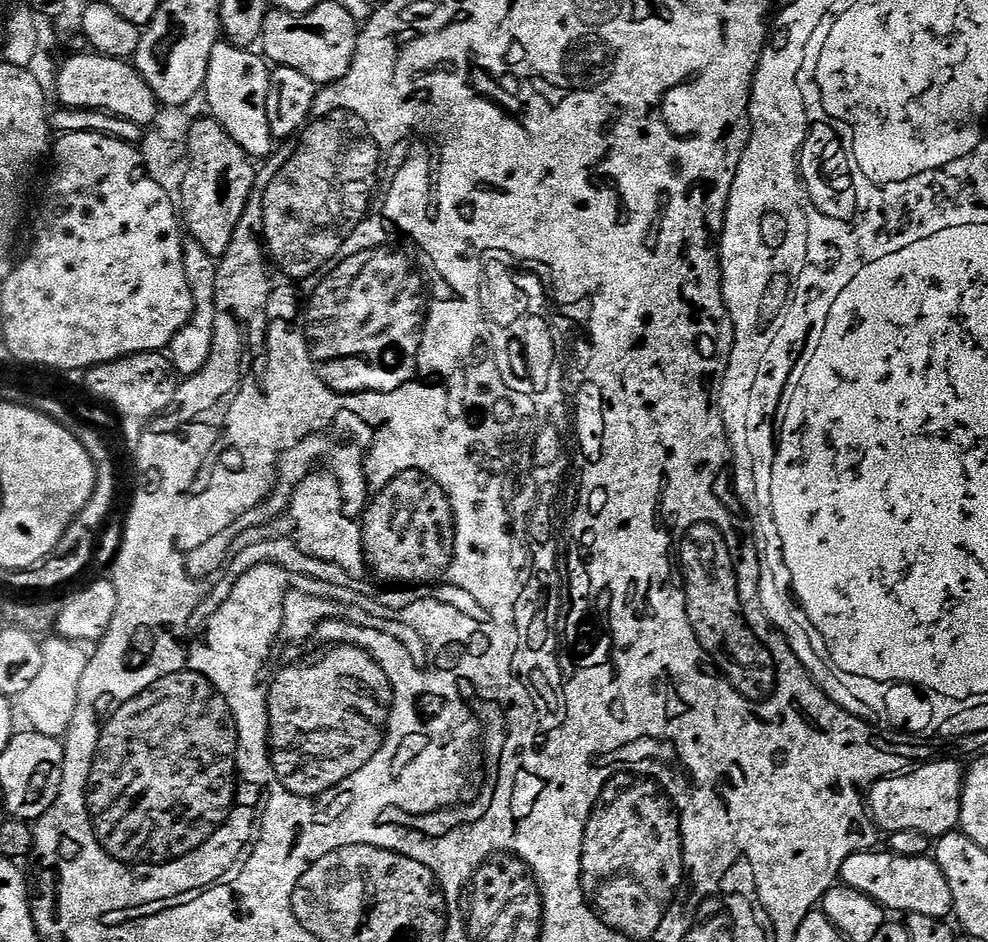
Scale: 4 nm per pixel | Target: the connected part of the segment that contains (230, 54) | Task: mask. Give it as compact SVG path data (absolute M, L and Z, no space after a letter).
M227 42L216 44L210 54L210 66L206 70L206 82L202 92L206 97L206 108L211 119L223 126L226 134L230 134L230 138L244 153L253 158L267 158L274 151L270 118L266 118L270 64L263 55L255 56L254 53L255 51L239 48L236 44Z

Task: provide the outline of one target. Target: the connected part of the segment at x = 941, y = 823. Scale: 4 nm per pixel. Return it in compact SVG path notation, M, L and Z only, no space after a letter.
M930 760L901 772L899 776L885 776L867 789L868 815L881 833L917 832L930 838L939 838L959 829L960 793L966 775L965 765L960 765L956 760Z

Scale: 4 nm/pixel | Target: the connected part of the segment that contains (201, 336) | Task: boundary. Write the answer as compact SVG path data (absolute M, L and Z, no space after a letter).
M189 239L184 246L184 269L186 270L186 282L190 286L192 295L192 316L174 334L174 338L168 343L166 355L168 361L172 364L172 369L176 371L177 377L187 378L198 374L202 366L210 358L210 350L214 342L214 314L216 313L216 270L217 261L198 242Z

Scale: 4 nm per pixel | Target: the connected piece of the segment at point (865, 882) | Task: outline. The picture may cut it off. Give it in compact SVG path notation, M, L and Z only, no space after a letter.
M887 850L859 852L842 862L840 880L843 887L864 892L889 913L922 914L935 920L953 915L950 886L935 859L928 856L894 856Z

